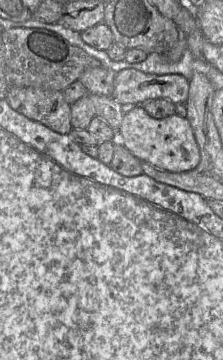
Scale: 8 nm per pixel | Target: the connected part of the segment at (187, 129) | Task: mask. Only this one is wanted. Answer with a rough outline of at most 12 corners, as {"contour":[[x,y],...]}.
{"contour":[[126,107],[117,141],[141,162],[193,170],[200,150],[187,117]]}

